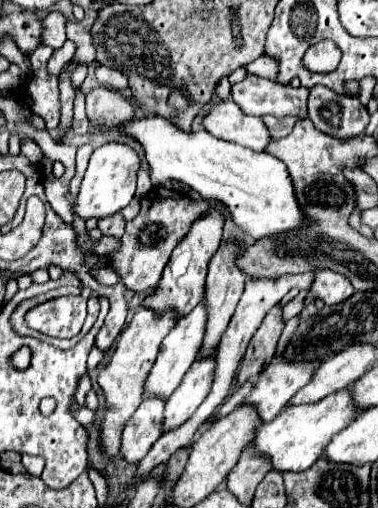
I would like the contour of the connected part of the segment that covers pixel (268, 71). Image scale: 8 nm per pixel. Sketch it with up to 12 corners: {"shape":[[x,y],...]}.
{"shape":[[263,55],[243,67],[249,75],[275,81],[275,63]]}

